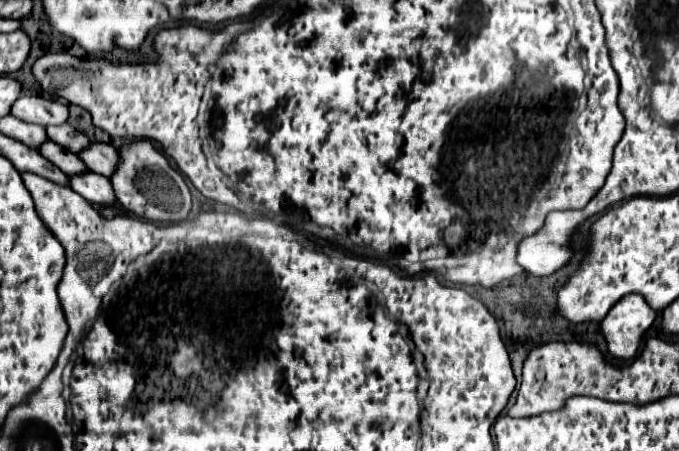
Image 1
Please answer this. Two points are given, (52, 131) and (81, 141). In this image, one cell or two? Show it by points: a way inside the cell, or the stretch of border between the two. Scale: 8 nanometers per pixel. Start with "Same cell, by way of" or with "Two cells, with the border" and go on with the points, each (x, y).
Same cell, by way of (66, 140)

